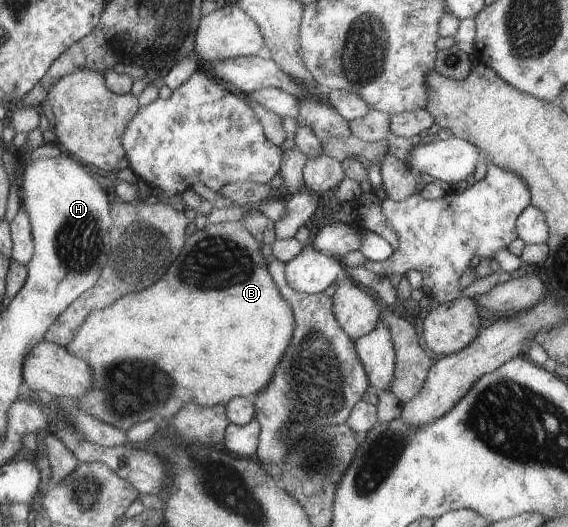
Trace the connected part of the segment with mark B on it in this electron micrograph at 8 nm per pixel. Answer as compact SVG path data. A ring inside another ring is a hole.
M229 221L209 223L205 230L198 230L191 234L180 256L154 285L137 292L127 293L113 305L91 312L83 321L82 326L77 329L74 338L65 347L72 355L83 359L90 365L93 386L90 391L78 398L78 405L91 416L97 417L112 427L129 430L139 422L145 422L155 416L171 419L189 403L195 403L200 407L212 407L220 404L226 405L235 397L253 398L271 380L278 362L282 360L290 345L294 328L293 307L282 297L277 283L270 274L266 259L263 258L261 243L251 234L243 221Z

